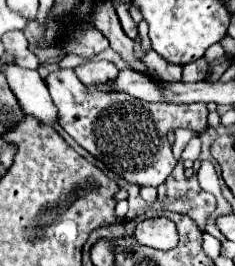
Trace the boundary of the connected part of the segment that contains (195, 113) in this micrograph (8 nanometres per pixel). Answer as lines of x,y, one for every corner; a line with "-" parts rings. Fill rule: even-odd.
60,69
48,75
46,85
60,113
62,129
92,157
102,161
120,179
134,185
158,187
176,167
168,131
184,127
202,133
207,125
206,103
144,103
126,93
88,93
72,69

